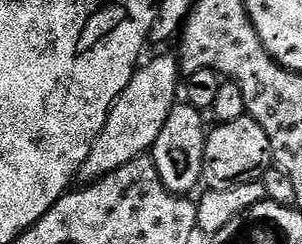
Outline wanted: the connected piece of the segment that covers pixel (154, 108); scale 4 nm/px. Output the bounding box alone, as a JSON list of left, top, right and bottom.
[78,55,181,185]

